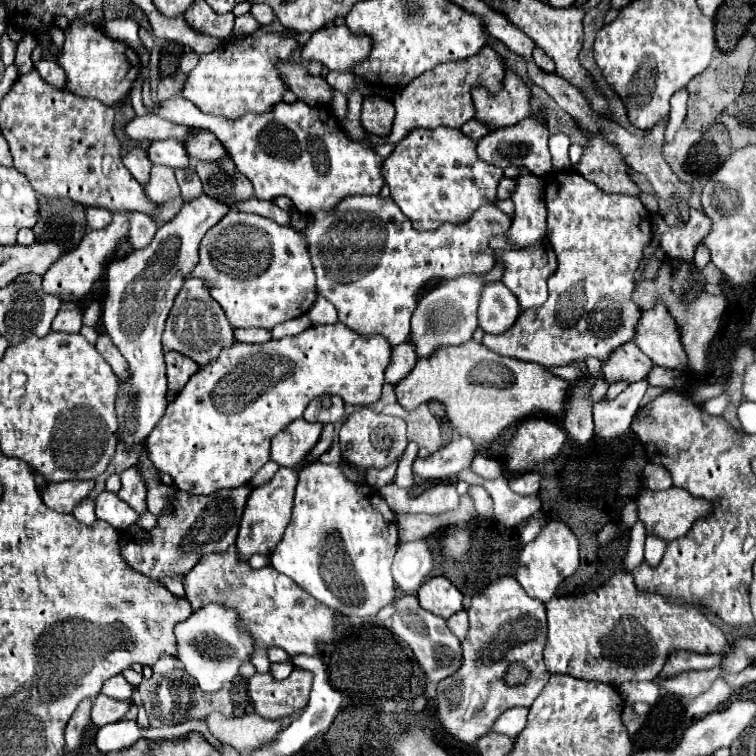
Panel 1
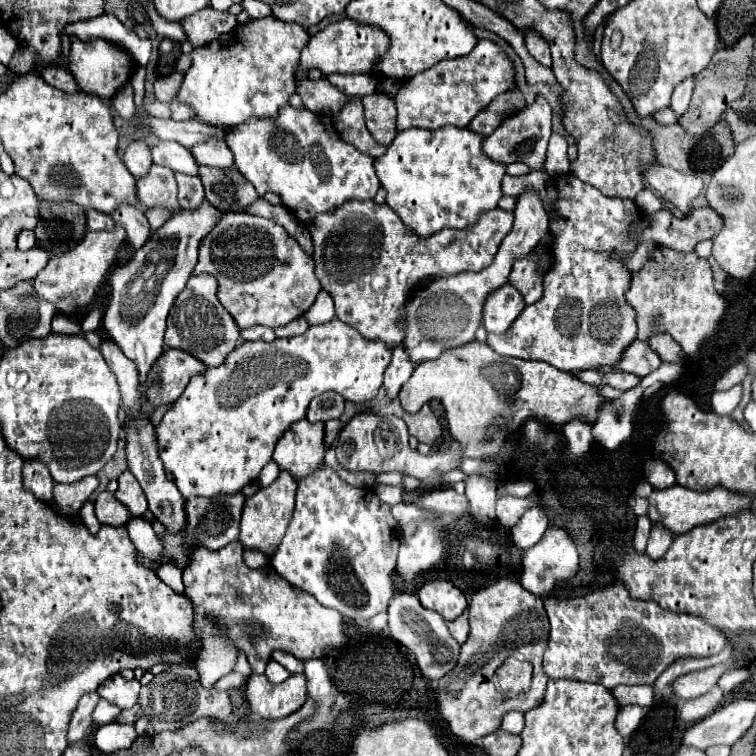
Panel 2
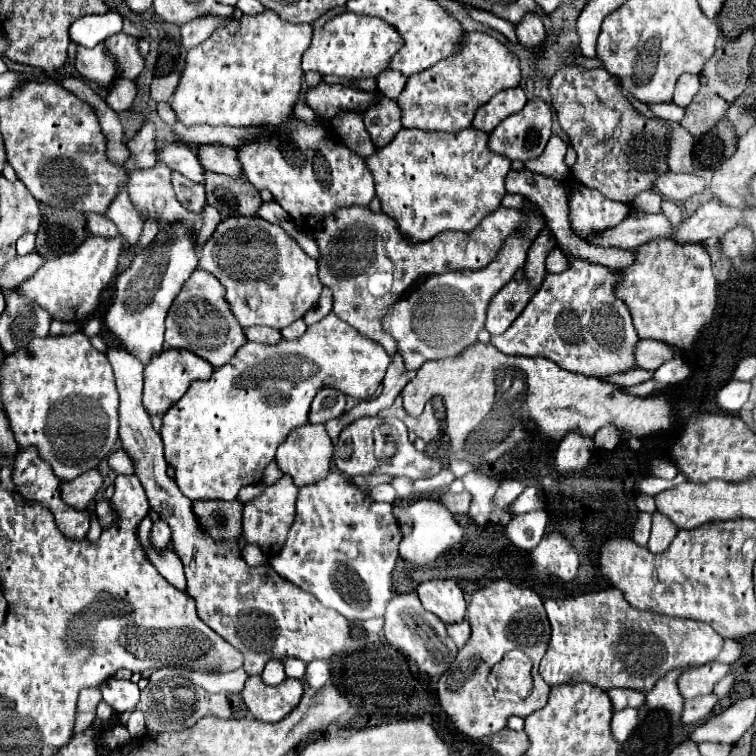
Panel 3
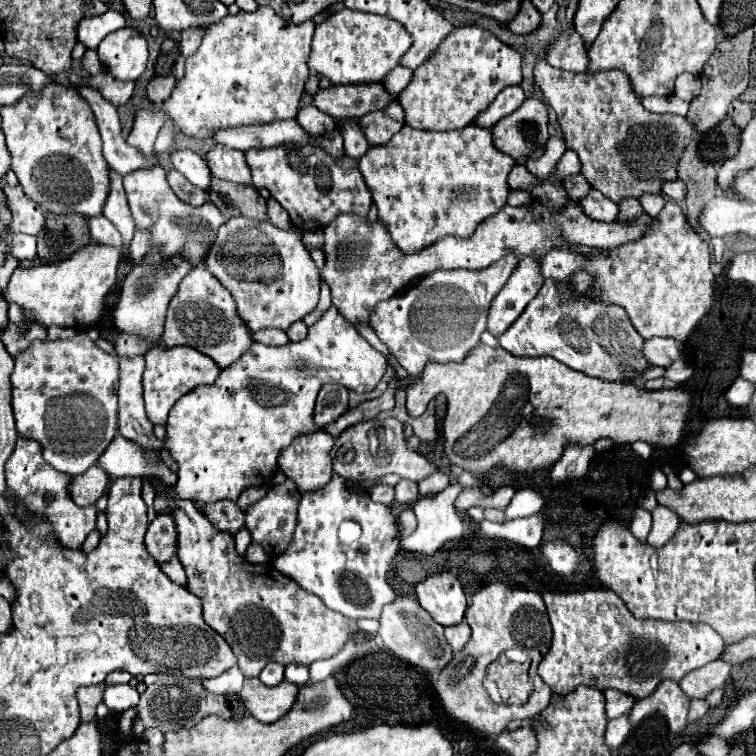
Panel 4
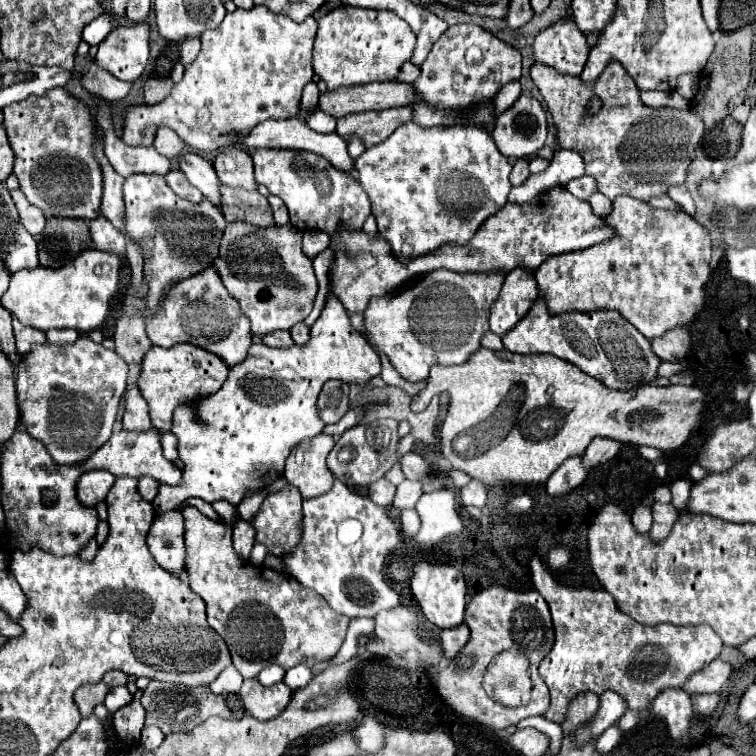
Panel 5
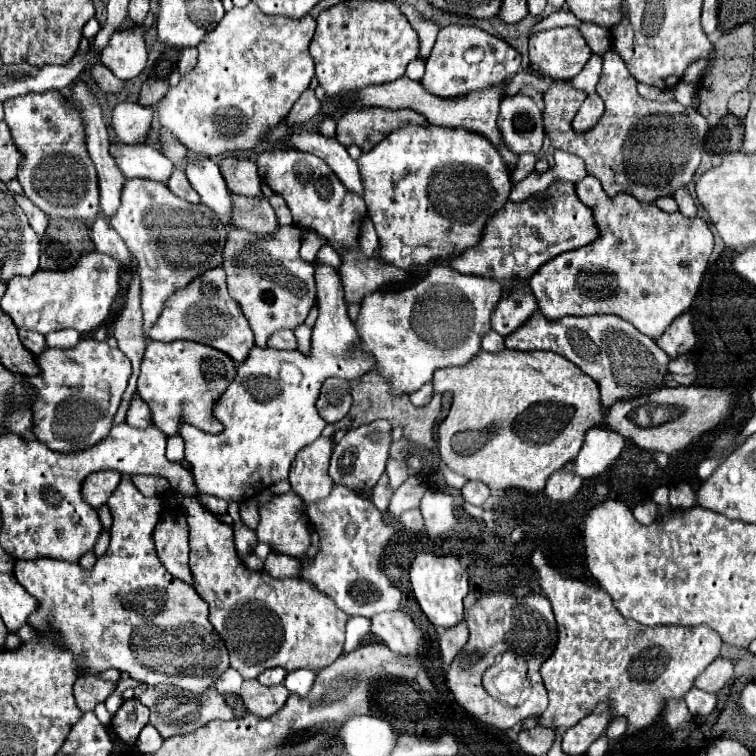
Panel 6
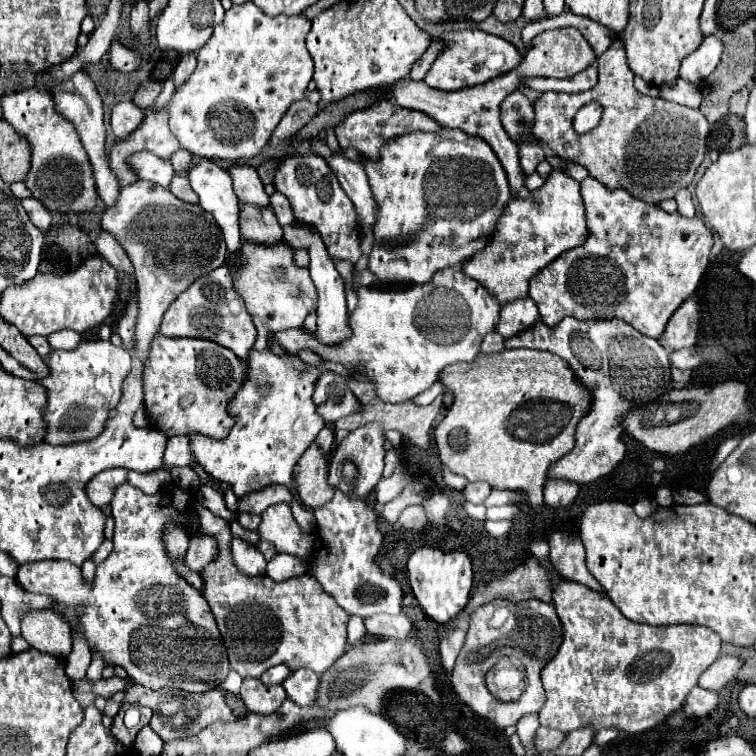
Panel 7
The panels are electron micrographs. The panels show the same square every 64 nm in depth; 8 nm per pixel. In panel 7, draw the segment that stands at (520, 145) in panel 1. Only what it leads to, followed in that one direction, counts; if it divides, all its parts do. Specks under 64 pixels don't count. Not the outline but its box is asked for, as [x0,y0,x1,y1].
[502,92,532,142]

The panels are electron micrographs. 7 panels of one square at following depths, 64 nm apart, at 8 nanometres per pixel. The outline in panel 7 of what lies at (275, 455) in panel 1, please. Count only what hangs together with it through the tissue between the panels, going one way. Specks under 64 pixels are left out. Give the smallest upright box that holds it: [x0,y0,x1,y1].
[294,444,334,510]

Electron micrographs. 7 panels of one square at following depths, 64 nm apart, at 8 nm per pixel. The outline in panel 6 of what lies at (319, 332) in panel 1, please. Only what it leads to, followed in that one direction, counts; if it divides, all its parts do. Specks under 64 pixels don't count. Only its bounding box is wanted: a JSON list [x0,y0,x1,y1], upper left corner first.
[180,262,372,502]

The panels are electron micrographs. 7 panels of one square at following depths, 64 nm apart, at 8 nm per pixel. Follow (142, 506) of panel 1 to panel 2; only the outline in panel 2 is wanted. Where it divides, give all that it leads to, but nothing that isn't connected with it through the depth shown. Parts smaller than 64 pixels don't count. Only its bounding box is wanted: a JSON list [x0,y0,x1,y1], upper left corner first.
[114,470,148,518]

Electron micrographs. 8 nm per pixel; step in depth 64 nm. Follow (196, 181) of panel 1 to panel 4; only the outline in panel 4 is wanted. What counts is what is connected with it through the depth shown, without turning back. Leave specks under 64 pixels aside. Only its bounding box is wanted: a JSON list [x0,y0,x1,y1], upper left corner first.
[168,170,206,206]

